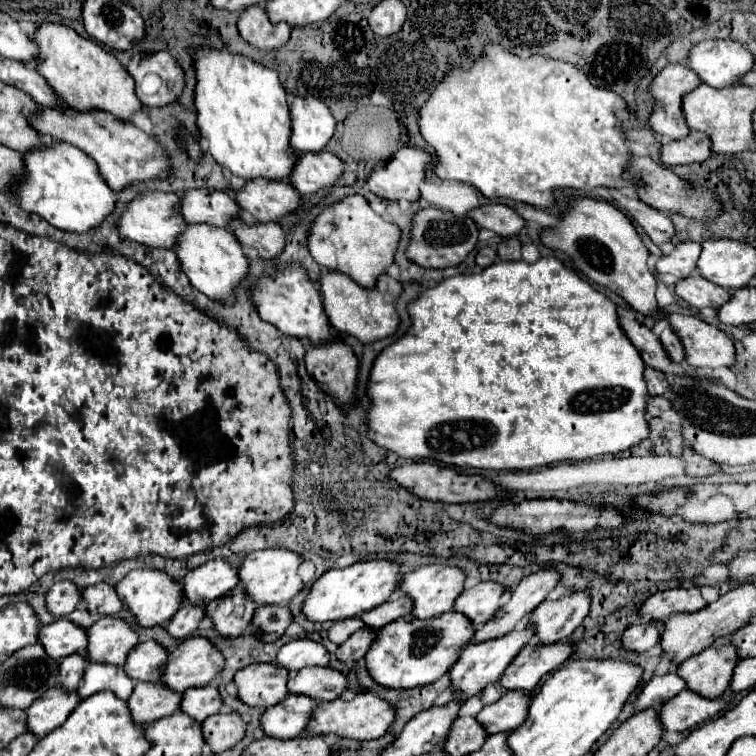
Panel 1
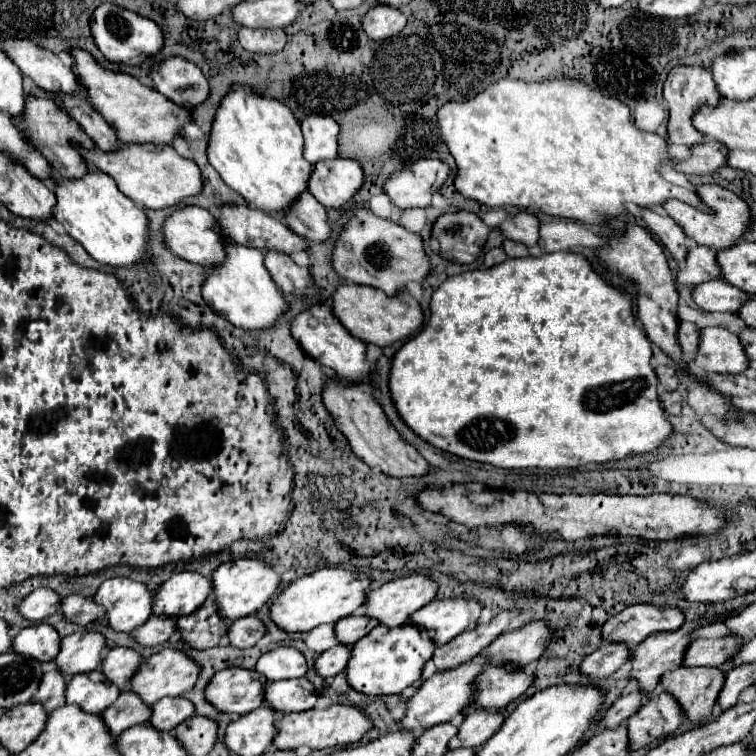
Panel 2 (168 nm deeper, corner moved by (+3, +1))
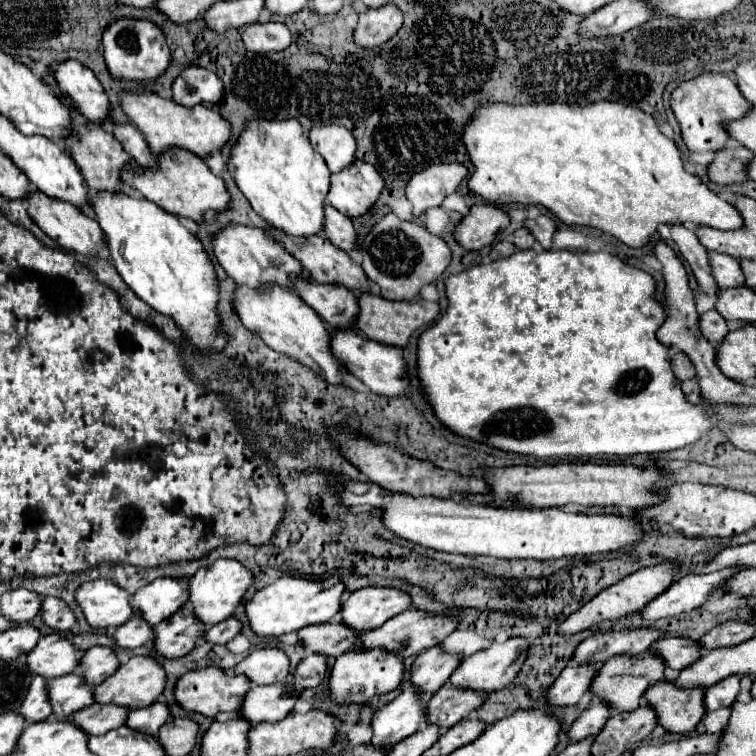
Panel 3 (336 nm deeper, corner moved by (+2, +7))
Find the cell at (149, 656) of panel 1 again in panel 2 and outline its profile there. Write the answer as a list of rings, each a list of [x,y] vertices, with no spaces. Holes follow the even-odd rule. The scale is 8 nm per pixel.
[[[114,647],[102,659],[100,669],[110,683],[122,689],[122,685],[126,685],[126,681],[134,675],[134,669],[138,669],[138,661],[142,661],[142,657],[136,651],[128,647]]]

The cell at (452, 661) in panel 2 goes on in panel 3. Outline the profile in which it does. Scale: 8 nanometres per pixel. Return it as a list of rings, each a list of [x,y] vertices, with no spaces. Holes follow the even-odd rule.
[[[441,645],[419,653],[411,667],[411,683],[425,693],[435,693],[459,667],[463,655],[451,655]]]

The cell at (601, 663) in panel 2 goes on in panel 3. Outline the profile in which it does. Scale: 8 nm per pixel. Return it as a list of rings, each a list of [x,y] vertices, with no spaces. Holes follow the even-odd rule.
[[[567,665],[549,689],[549,703],[563,707],[575,705],[589,691],[591,679],[595,679],[595,671],[595,667]]]

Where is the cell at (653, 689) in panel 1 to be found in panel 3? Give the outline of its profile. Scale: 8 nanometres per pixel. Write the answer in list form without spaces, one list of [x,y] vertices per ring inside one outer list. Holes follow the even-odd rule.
[[[595,701],[587,711],[583,711],[583,715],[573,723],[573,727],[569,729],[569,737],[573,741],[585,739],[589,735],[599,735],[599,731],[605,727],[607,719],[611,717],[611,711],[607,711],[607,707],[603,707],[603,703]]]

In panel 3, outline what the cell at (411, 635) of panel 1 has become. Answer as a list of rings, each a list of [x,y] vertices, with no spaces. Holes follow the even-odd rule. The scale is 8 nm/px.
[[[357,645],[353,651],[347,651],[341,657],[337,657],[337,661],[331,669],[329,689],[337,703],[361,703],[363,705],[373,695],[395,691],[401,685],[403,673],[405,673],[405,665],[403,665],[403,657],[399,653],[383,651],[383,647],[375,647],[371,651],[361,651],[361,647]]]

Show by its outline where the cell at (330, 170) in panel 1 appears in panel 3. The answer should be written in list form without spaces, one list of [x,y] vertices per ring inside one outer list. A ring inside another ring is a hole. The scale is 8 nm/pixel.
[[[355,161],[339,173],[331,175],[331,187],[327,201],[347,217],[365,215],[377,201],[383,189],[383,179],[369,163]]]

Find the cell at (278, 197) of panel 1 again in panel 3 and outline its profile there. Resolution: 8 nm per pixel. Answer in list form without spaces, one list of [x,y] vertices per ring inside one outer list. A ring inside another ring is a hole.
[[[327,203],[325,207],[325,221],[323,221],[321,235],[325,235],[335,247],[343,251],[351,251],[355,245],[355,229],[351,219],[339,213],[331,203]]]

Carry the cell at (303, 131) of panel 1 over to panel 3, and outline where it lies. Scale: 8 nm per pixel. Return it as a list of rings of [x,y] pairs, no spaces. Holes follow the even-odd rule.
[[[315,125],[309,131],[309,141],[333,173],[349,167],[355,161],[355,139],[341,125]]]

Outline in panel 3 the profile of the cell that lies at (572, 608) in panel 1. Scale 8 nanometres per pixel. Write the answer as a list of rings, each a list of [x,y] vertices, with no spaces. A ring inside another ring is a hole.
[[[515,637],[515,639],[507,639],[505,643],[495,643],[493,641],[487,649],[465,657],[461,661],[461,665],[455,669],[455,673],[451,675],[451,683],[455,687],[469,687],[469,689],[487,691],[487,693],[503,689],[503,687],[511,685],[511,681],[519,673],[519,667],[523,665],[525,655],[527,655],[527,639]]]

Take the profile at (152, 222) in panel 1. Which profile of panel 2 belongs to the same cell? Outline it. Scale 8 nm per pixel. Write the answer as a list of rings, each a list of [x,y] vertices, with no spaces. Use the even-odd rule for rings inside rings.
[[[182,207],[176,209],[164,223],[164,237],[168,247],[190,263],[200,263],[204,267],[216,267],[224,261],[224,237],[220,235],[220,227],[216,217],[200,207]]]

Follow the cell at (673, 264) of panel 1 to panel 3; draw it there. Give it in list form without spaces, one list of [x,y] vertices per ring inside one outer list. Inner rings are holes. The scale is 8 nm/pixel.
[[[709,253],[709,265],[711,265],[711,275],[719,287],[745,285],[741,265],[735,257],[729,257],[723,253]]]

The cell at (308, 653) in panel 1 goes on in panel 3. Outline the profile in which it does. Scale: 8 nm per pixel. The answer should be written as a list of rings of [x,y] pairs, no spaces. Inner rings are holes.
[[[265,647],[255,649],[251,655],[247,655],[237,667],[235,673],[243,673],[249,677],[249,681],[257,685],[271,685],[271,683],[283,683],[287,681],[289,671],[289,655],[279,647]]]

